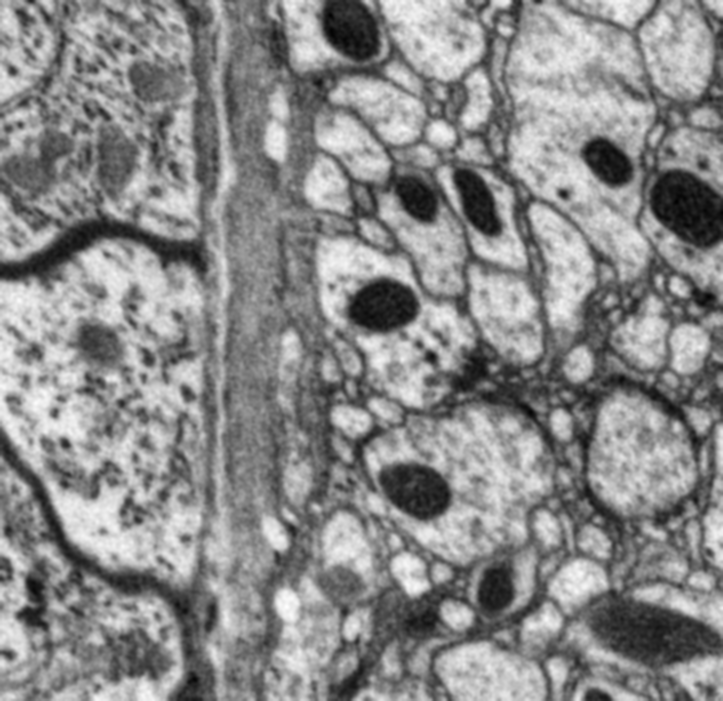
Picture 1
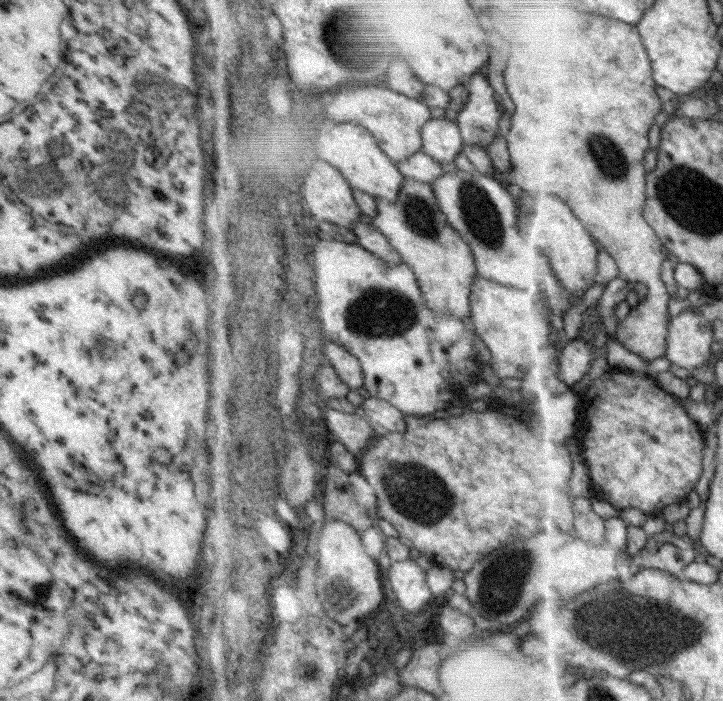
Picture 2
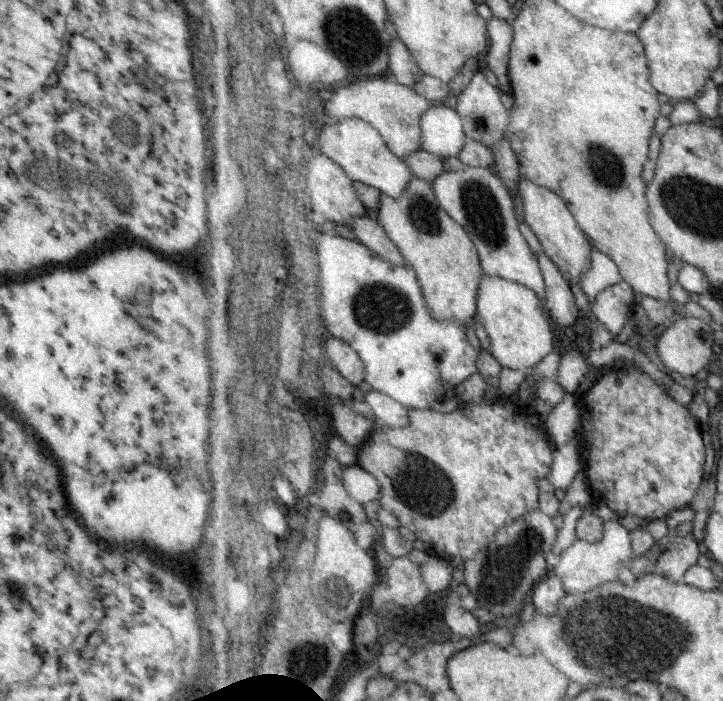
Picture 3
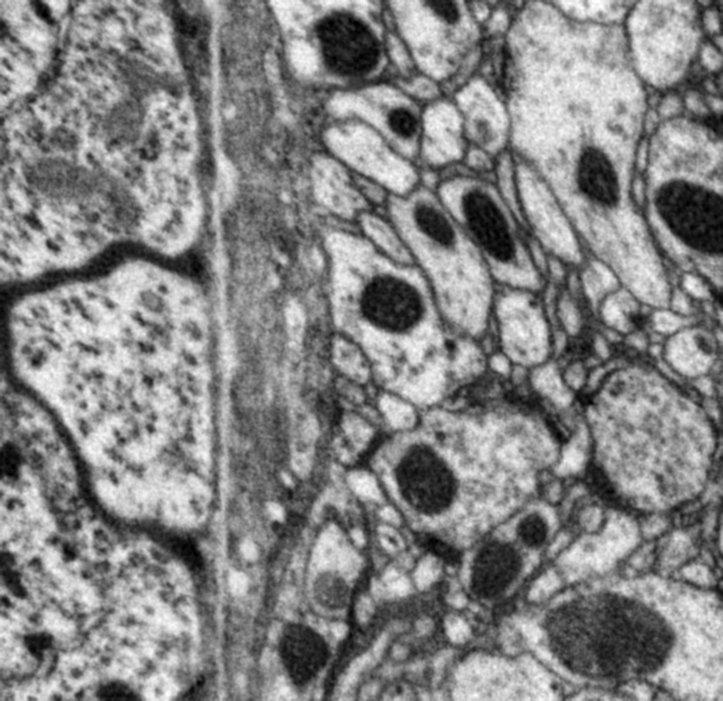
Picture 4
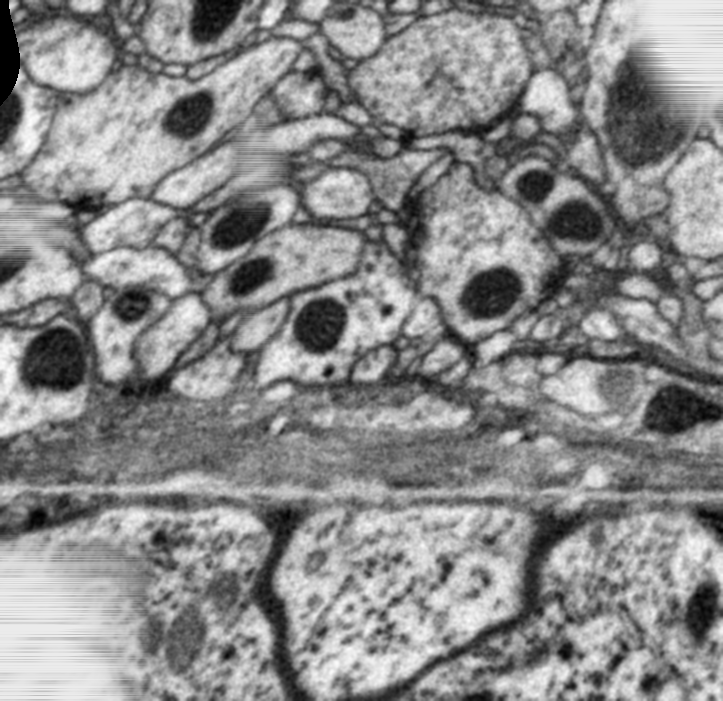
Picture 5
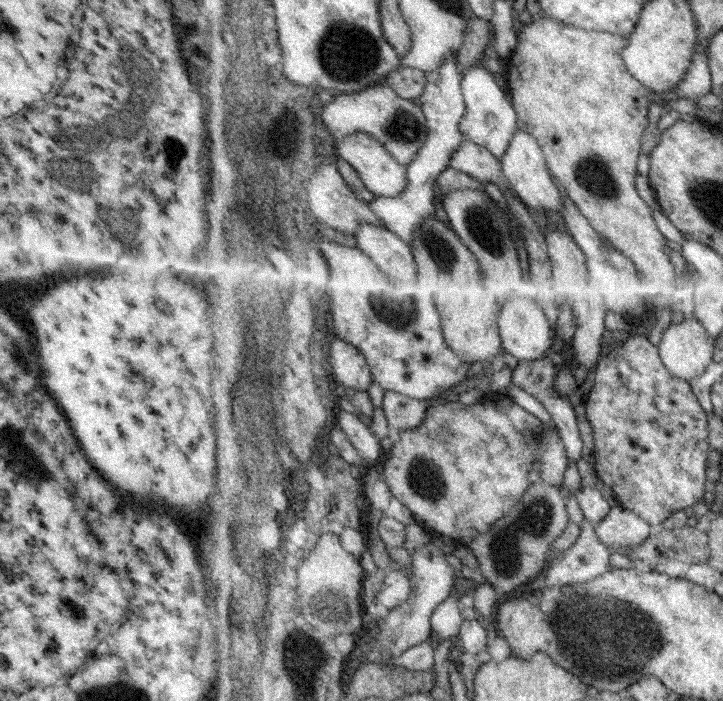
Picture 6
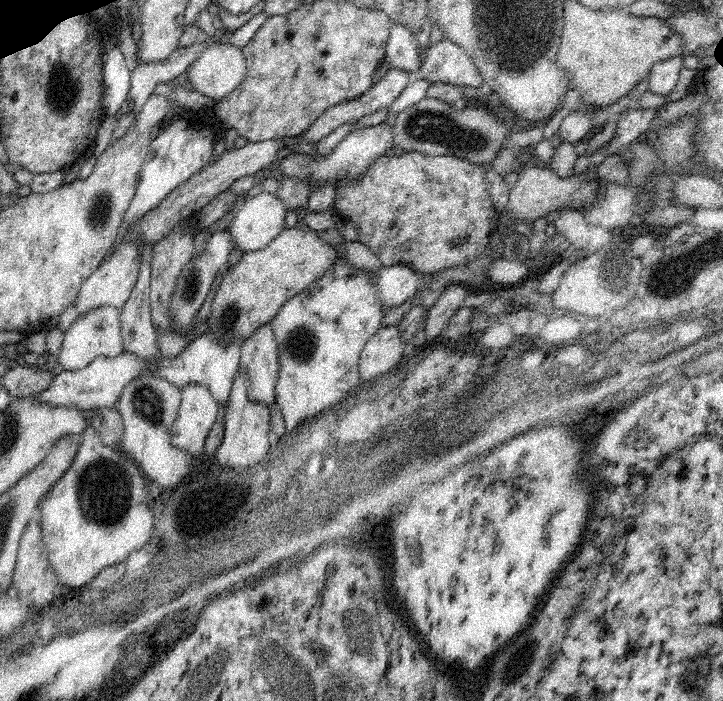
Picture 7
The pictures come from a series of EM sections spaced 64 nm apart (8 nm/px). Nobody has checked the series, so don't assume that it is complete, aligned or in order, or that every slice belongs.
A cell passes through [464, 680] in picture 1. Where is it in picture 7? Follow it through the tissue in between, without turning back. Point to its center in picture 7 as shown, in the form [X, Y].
[607, 53]

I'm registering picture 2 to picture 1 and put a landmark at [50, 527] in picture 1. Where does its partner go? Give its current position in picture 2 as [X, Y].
[50, 534]

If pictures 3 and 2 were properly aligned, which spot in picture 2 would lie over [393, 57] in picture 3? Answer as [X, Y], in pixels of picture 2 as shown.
[393, 64]

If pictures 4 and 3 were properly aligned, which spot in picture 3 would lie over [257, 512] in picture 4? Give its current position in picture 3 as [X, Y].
[254, 515]

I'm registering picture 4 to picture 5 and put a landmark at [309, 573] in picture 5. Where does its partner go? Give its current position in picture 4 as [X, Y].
[147, 299]

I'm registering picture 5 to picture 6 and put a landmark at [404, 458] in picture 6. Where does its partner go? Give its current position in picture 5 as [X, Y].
[468, 314]

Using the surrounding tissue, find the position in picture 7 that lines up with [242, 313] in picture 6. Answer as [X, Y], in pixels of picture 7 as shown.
[383, 478]

